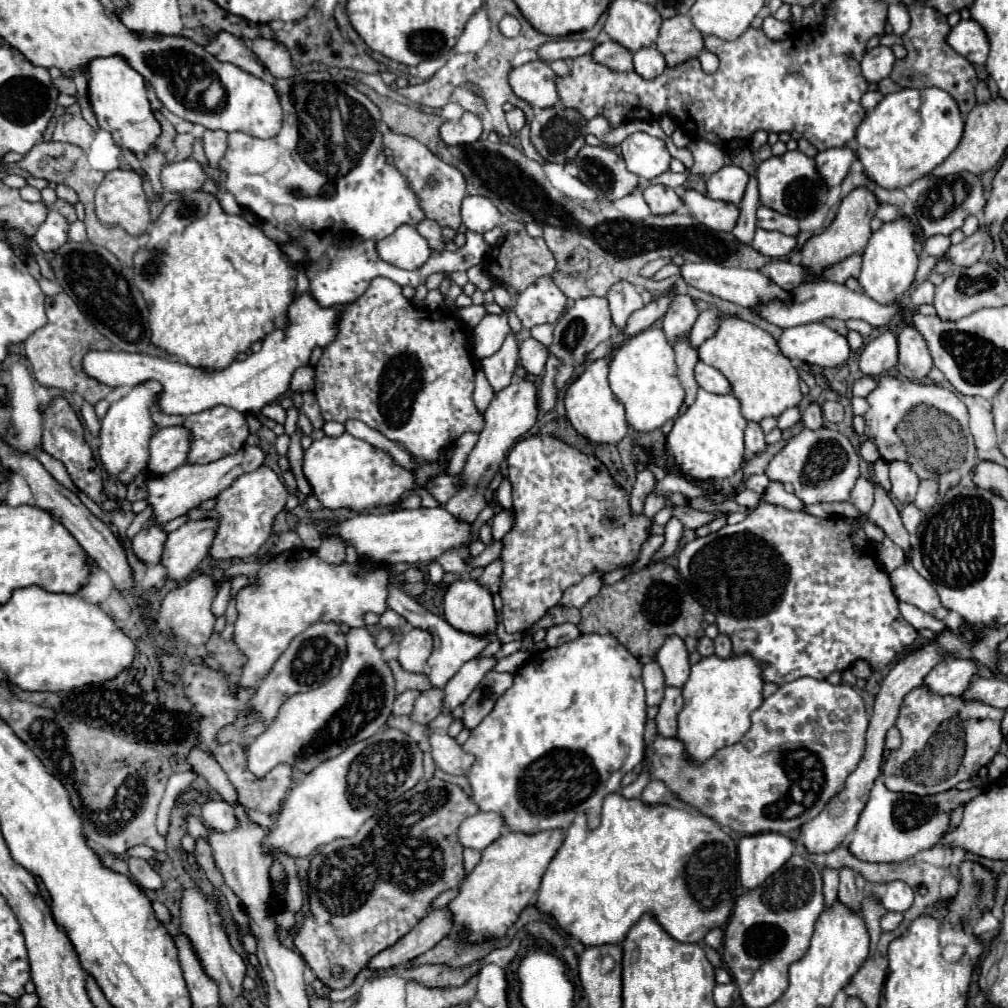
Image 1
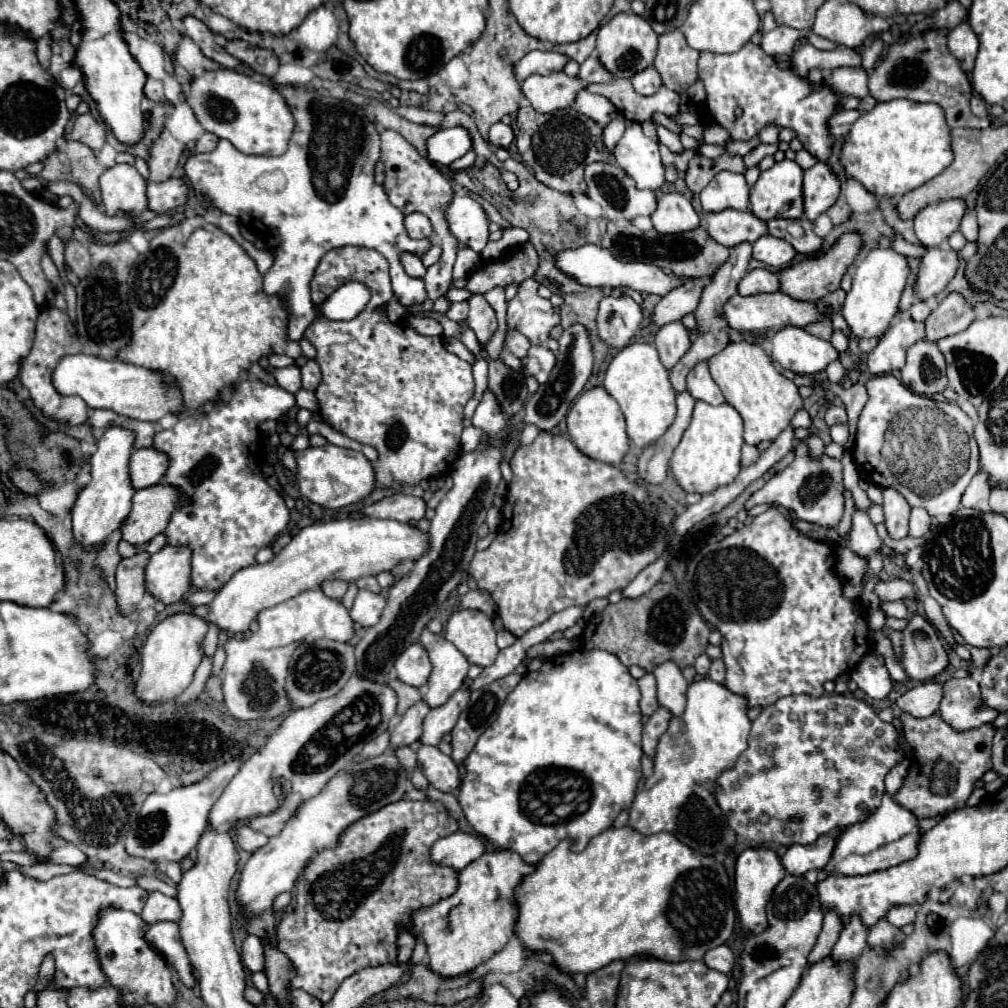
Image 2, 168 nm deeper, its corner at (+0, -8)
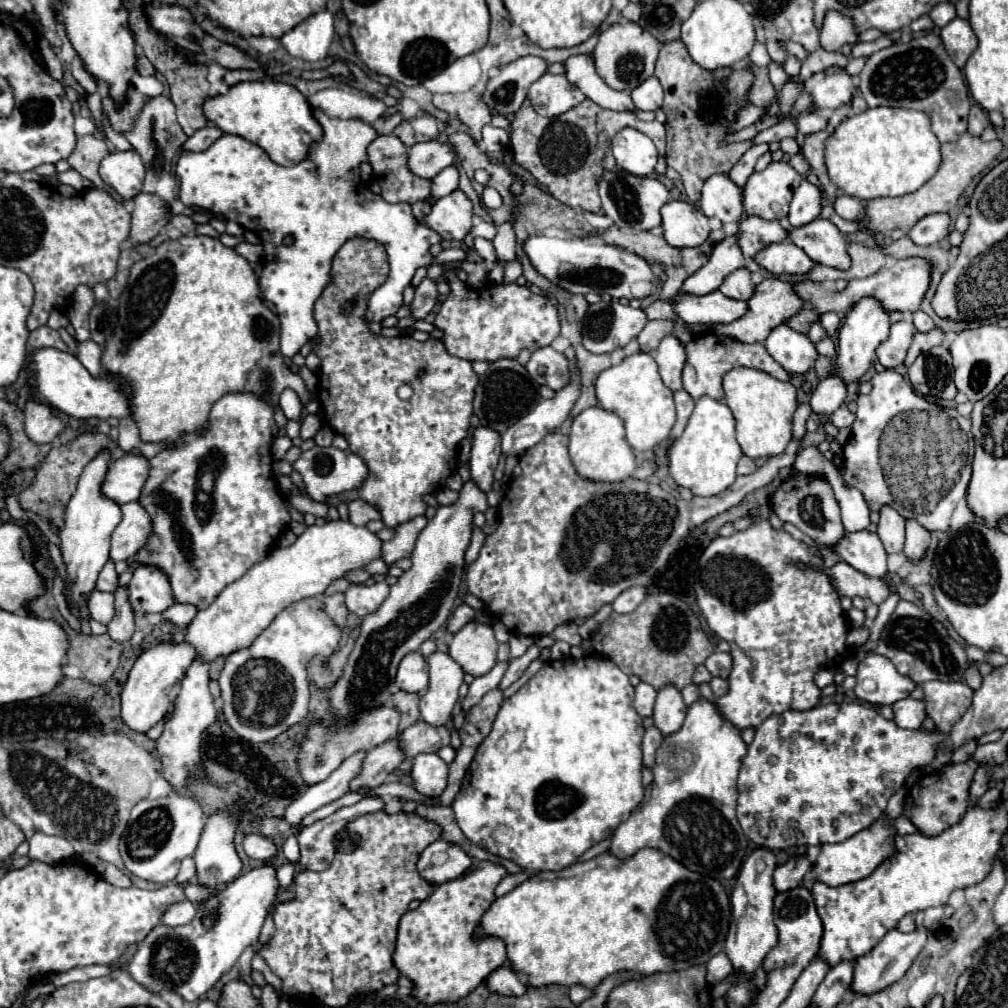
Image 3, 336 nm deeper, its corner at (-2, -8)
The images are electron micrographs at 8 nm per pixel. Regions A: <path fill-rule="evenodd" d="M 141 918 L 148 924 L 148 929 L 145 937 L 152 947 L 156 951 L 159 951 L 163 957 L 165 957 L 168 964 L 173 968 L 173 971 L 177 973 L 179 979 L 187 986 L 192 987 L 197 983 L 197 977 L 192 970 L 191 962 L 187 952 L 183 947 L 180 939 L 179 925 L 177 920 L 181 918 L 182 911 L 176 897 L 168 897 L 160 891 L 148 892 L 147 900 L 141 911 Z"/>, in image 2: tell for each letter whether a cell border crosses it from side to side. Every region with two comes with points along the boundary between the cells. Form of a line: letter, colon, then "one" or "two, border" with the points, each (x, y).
A: two, border (176, 922), (172, 920), (157, 920), (148, 926)

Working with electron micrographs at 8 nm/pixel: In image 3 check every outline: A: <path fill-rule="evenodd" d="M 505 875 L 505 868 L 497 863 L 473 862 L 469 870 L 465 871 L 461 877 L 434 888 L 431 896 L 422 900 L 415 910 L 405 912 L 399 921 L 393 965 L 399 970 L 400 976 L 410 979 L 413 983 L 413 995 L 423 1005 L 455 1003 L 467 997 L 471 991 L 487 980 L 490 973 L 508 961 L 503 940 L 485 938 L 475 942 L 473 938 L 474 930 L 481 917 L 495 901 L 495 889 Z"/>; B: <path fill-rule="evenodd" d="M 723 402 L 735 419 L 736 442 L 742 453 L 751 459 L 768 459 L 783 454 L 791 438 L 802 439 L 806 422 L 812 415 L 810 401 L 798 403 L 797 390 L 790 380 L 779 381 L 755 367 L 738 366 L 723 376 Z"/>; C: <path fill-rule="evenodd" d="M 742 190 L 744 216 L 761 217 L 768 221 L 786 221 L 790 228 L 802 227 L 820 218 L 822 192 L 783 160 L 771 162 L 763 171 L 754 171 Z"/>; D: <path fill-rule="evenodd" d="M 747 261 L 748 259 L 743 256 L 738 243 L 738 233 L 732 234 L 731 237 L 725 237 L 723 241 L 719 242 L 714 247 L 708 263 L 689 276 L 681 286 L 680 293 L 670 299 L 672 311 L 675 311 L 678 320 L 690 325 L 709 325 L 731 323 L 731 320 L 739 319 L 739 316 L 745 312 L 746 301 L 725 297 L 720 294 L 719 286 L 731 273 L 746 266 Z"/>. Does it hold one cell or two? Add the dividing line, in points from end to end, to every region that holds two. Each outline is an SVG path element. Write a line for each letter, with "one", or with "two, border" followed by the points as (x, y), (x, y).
A: one
B: two, border (798, 403), (791, 419), (793, 437)
C: two, border (804, 179), (792, 191), (790, 203), (787, 207), (786, 220)
D: two, border (718, 290), (711, 290), (704, 294), (693, 294), (690, 291), (680, 292)

